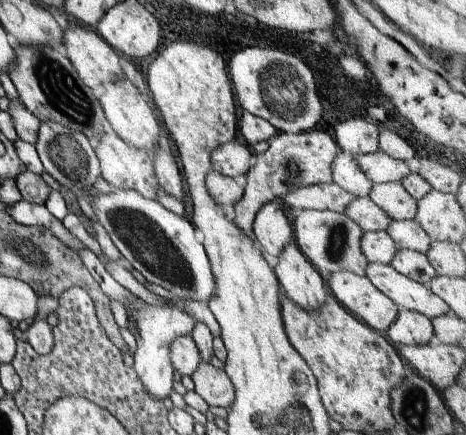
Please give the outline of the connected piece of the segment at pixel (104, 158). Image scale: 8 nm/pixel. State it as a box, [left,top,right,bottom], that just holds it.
[93,129,159,201]

